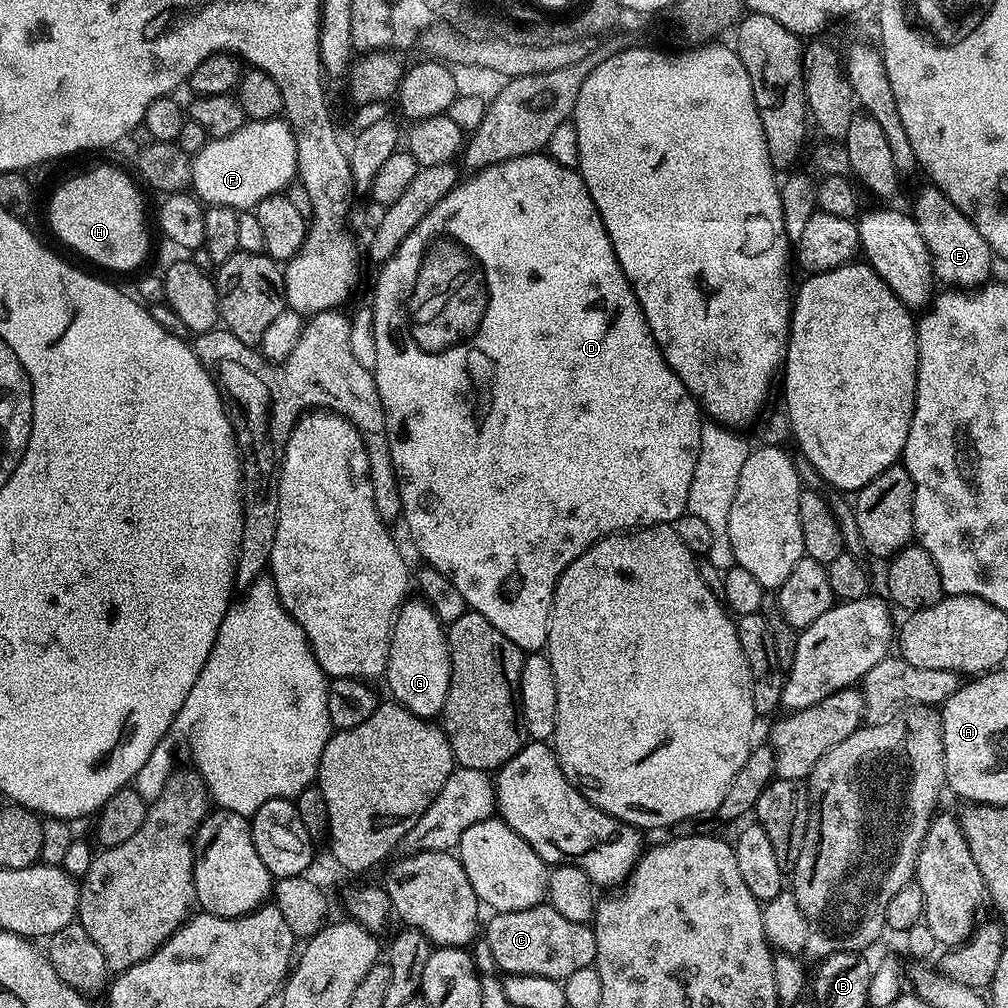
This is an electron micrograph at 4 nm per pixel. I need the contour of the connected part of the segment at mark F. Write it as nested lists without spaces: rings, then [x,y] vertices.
[[[275,118],[270,120],[248,120],[245,121],[243,126],[228,136],[219,136],[209,139],[207,144],[204,144],[202,149],[195,153],[192,163],[192,177],[191,185],[193,193],[197,196],[197,199],[202,201],[205,205],[211,207],[226,207],[235,208],[238,212],[255,209],[256,204],[262,200],[262,198],[270,197],[281,193],[283,188],[291,179],[294,180],[296,176],[296,138],[295,133],[291,129],[291,125],[285,119]]]

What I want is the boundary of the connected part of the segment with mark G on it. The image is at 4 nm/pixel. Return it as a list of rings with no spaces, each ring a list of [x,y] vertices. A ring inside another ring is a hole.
[[[409,599],[400,605],[392,635],[388,641],[386,681],[392,691],[391,699],[425,718],[436,718],[443,713],[446,694],[450,690],[450,654],[445,625],[423,599]]]

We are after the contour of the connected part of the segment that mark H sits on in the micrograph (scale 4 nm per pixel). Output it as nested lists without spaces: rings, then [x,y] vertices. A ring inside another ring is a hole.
[[[92,168],[89,172],[80,172],[77,176],[70,177],[65,184],[58,185],[56,193],[52,196],[52,201],[48,204],[48,224],[52,227],[53,234],[66,247],[73,248],[78,255],[85,256],[86,259],[93,260],[94,263],[101,264],[104,268],[113,268],[116,272],[128,272],[131,268],[138,267],[148,256],[148,216],[144,213],[144,196],[140,193],[141,185],[135,179],[133,180],[120,168]]]

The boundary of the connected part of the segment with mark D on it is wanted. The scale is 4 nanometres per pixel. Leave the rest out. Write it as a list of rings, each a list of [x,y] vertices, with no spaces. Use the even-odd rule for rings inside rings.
[[[535,154],[535,155],[528,155],[528,156],[520,156],[520,157],[512,157],[512,158],[510,158],[510,159],[509,159],[509,160],[506,160],[506,161],[502,161],[502,162],[500,162],[500,163],[494,163],[494,164],[492,164],[492,165],[490,165],[490,166],[489,166],[489,167],[488,167],[488,168],[483,168],[483,169],[481,169],[481,170],[480,170],[480,171],[473,171],[473,172],[472,172],[472,173],[471,173],[471,175],[469,175],[469,176],[468,176],[468,177],[470,177],[470,178],[469,178],[469,180],[466,180],[466,178],[464,178],[464,179],[461,179],[461,180],[460,180],[460,181],[459,181],[459,183],[458,183],[458,184],[457,184],[457,185],[456,185],[456,187],[454,187],[454,188],[452,188],[452,189],[451,189],[451,190],[450,190],[450,192],[449,192],[449,193],[448,193],[448,194],[446,194],[446,195],[445,195],[445,197],[444,197],[444,198],[442,198],[442,200],[441,200],[441,201],[440,201],[440,202],[438,202],[438,203],[437,203],[437,205],[436,205],[436,206],[434,206],[434,208],[433,208],[433,209],[431,209],[431,210],[430,210],[430,212],[429,212],[429,213],[428,213],[428,214],[426,214],[426,216],[425,216],[425,217],[424,217],[424,218],[422,218],[422,220],[421,220],[421,221],[420,221],[420,222],[418,222],[418,224],[417,224],[417,225],[416,225],[416,226],[414,226],[414,228],[413,228],[413,229],[412,229],[412,230],[410,230],[410,234],[409,234],[409,235],[408,235],[408,237],[407,237],[407,238],[406,238],[406,242],[402,242],[402,246],[398,246],[398,250],[397,250],[397,251],[396,251],[396,253],[395,253],[395,254],[394,254],[394,255],[393,255],[393,256],[392,256],[392,257],[390,257],[390,258],[389,258],[389,259],[388,259],[388,261],[386,261],[386,262],[385,262],[385,264],[384,264],[384,265],[383,265],[383,266],[382,266],[382,267],[381,267],[381,268],[380,268],[380,269],[379,269],[379,272],[380,272],[380,277],[378,277],[378,278],[377,278],[377,280],[376,280],[376,301],[374,301],[374,302],[373,302],[373,304],[372,304],[372,348],[373,348],[373,350],[374,350],[374,351],[376,351],[376,368],[375,368],[375,364],[374,364],[374,375],[375,375],[375,377],[376,377],[376,385],[377,385],[377,386],[378,386],[378,398],[382,398],[382,410],[383,410],[383,411],[384,411],[384,413],[385,413],[385,414],[386,414],[386,430],[387,430],[387,431],[388,431],[388,437],[389,437],[389,438],[390,438],[390,458],[391,458],[391,459],[392,459],[392,461],[393,461],[393,462],[394,462],[394,470],[395,470],[395,471],[396,471],[396,474],[397,474],[397,477],[398,477],[398,479],[399,479],[399,482],[400,482],[400,497],[401,497],[401,498],[402,498],[402,506],[403,506],[403,507],[404,507],[404,511],[403,511],[403,513],[402,513],[402,520],[403,520],[403,523],[405,523],[405,522],[406,522],[406,523],[408,523],[408,532],[409,532],[409,534],[410,534],[410,535],[412,535],[412,540],[413,540],[413,542],[414,542],[414,543],[416,543],[416,548],[417,548],[417,550],[418,550],[418,551],[420,551],[420,556],[421,556],[421,558],[422,558],[422,559],[424,559],[424,561],[423,561],[423,563],[424,563],[424,564],[425,564],[425,565],[427,565],[427,567],[430,567],[430,568],[437,568],[437,570],[438,570],[438,571],[439,571],[439,572],[441,572],[441,573],[442,573],[442,574],[446,574],[446,578],[450,578],[450,582],[454,582],[454,586],[458,586],[458,594],[462,594],[462,598],[463,598],[463,599],[464,599],[464,600],[465,600],[465,602],[466,602],[466,603],[467,603],[467,604],[468,604],[468,607],[469,607],[469,609],[471,609],[471,611],[473,611],[473,612],[477,612],[477,613],[478,613],[478,614],[482,614],[482,618],[486,618],[486,619],[487,619],[487,620],[489,620],[489,621],[490,621],[490,622],[491,622],[491,624],[493,624],[493,625],[494,625],[494,626],[498,626],[498,630],[502,630],[502,634],[506,634],[506,638],[510,638],[510,642],[514,642],[514,646],[518,646],[518,647],[519,647],[519,648],[520,648],[520,649],[521,649],[521,650],[523,650],[523,651],[524,651],[524,652],[525,652],[525,653],[529,653],[529,652],[539,652],[539,651],[541,651],[541,649],[543,649],[543,648],[544,648],[544,647],[545,647],[545,645],[547,645],[547,643],[548,643],[548,622],[549,622],[549,619],[550,619],[550,617],[551,617],[551,614],[552,614],[552,599],[553,599],[553,598],[554,598],[554,590],[555,590],[555,589],[556,589],[556,584],[557,584],[557,582],[559,582],[559,581],[560,581],[560,575],[561,575],[561,574],[563,574],[563,573],[564,573],[564,571],[565,571],[565,570],[566,570],[566,566],[570,566],[570,562],[574,562],[574,561],[575,561],[575,560],[577,560],[577,558],[578,558],[578,557],[580,557],[580,556],[581,556],[581,555],[582,555],[582,553],[583,553],[583,552],[585,552],[585,551],[586,551],[586,550],[587,550],[587,549],[588,549],[588,548],[589,548],[589,547],[590,547],[590,546],[594,546],[594,545],[595,545],[595,544],[596,544],[596,543],[598,543],[598,542],[599,542],[599,540],[600,540],[600,539],[601,539],[601,538],[603,538],[603,536],[610,536],[610,535],[613,535],[613,534],[616,534],[616,533],[619,533],[619,532],[620,532],[620,531],[621,531],[621,530],[635,530],[635,529],[638,529],[638,528],[642,528],[642,527],[645,527],[645,526],[651,526],[651,525],[653,525],[653,524],[672,524],[672,523],[673,523],[673,522],[676,522],[676,519],[678,519],[678,518],[679,518],[679,516],[680,516],[680,515],[682,515],[682,516],[684,516],[684,515],[685,515],[685,513],[687,513],[687,511],[688,511],[688,506],[687,506],[687,496],[688,496],[688,495],[689,495],[689,494],[690,494],[690,484],[691,484],[691,479],[692,479],[692,478],[694,478],[694,468],[695,468],[695,463],[696,463],[696,462],[698,462],[698,450],[699,450],[699,449],[700,449],[700,443],[701,443],[701,442],[702,442],[702,430],[701,430],[701,429],[700,429],[700,425],[701,425],[701,423],[702,423],[702,409],[701,409],[701,407],[700,407],[700,405],[699,405],[699,403],[698,403],[698,401],[697,401],[697,399],[696,399],[696,397],[695,397],[695,396],[693,396],[693,395],[692,395],[692,393],[691,393],[691,392],[689,392],[689,391],[688,391],[688,388],[687,388],[687,386],[686,386],[686,385],[685,385],[685,384],[683,384],[683,382],[681,382],[681,381],[680,381],[680,379],[679,379],[679,378],[678,378],[678,374],[674,374],[674,370],[670,370],[670,366],[669,366],[669,365],[668,365],[668,363],[667,363],[667,362],[666,362],[666,358],[665,358],[665,357],[664,357],[664,349],[663,349],[663,348],[659,348],[659,347],[658,347],[658,345],[656,345],[656,339],[655,339],[655,338],[654,338],[654,334],[653,334],[653,333],[652,333],[652,331],[651,331],[651,330],[650,330],[650,326],[649,326],[649,325],[648,325],[648,319],[647,319],[647,318],[646,318],[646,314],[645,314],[645,313],[644,313],[644,311],[643,311],[643,310],[642,310],[642,306],[641,306],[641,305],[640,305],[640,303],[639,303],[639,302],[638,302],[638,298],[637,298],[637,297],[636,297],[636,295],[635,295],[635,294],[634,294],[634,290],[633,290],[633,289],[632,289],[632,287],[631,287],[631,286],[630,286],[630,282],[629,282],[629,281],[628,281],[628,279],[627,279],[627,278],[626,278],[626,274],[622,274],[622,266],[618,266],[618,258],[617,258],[617,257],[616,257],[616,255],[615,255],[615,254],[614,254],[614,250],[613,250],[613,249],[612,249],[612,247],[611,247],[611,246],[610,246],[610,238],[609,238],[609,237],[608,237],[608,235],[607,235],[607,234],[606,234],[606,226],[605,226],[605,225],[604,225],[604,223],[603,223],[603,222],[602,222],[602,218],[601,218],[601,217],[600,217],[600,215],[599,215],[599,214],[598,214],[598,206],[594,206],[594,198],[590,198],[590,190],[589,190],[589,189],[588,189],[588,187],[587,187],[587,186],[586,186],[586,182],[585,182],[585,181],[584,181],[584,179],[582,179],[582,178],[581,178],[581,177],[580,177],[580,173],[579,173],[579,171],[577,171],[577,169],[576,169],[576,168],[567,168],[567,167],[566,167],[566,166],[562,166],[562,165],[561,165],[561,164],[560,164],[560,163],[559,163],[559,162],[558,162],[558,161],[556,161],[556,160],[554,160],[554,159],[552,159],[552,157],[551,157],[551,156],[549,156],[549,155],[547,155],[547,154]]]

